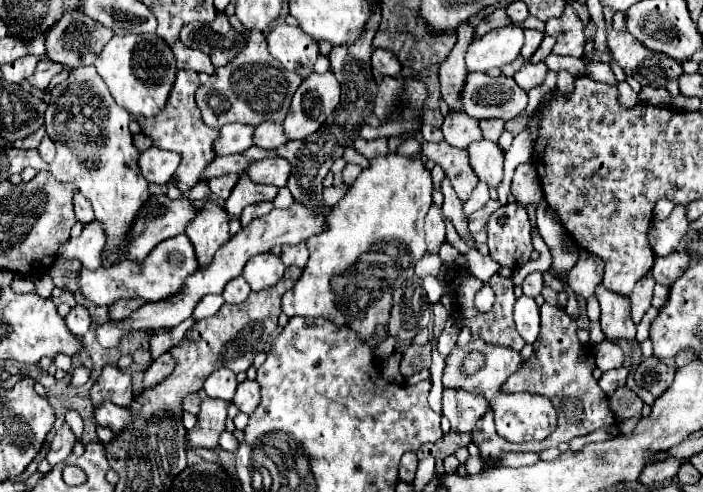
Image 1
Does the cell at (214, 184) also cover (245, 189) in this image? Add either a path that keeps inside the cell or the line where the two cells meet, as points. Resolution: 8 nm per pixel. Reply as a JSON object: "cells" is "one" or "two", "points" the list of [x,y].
{"cells":"two","points":[[225,200],[228,199],[228,197],[230,197],[230,195],[232,194],[232,191],[234,190],[236,183],[240,180],[241,174]]}

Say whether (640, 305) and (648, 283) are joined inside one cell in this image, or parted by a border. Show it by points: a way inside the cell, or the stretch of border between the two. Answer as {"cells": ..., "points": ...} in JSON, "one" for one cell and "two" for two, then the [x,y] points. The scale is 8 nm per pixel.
{"cells":"one","points":[[642,294]]}

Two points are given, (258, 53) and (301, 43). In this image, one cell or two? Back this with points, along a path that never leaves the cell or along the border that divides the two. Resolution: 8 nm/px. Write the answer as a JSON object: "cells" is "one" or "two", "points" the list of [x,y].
{"cells":"two","points":[[266,32],[266,43],[268,46],[268,51],[271,53],[271,56],[273,56],[275,61]]}

